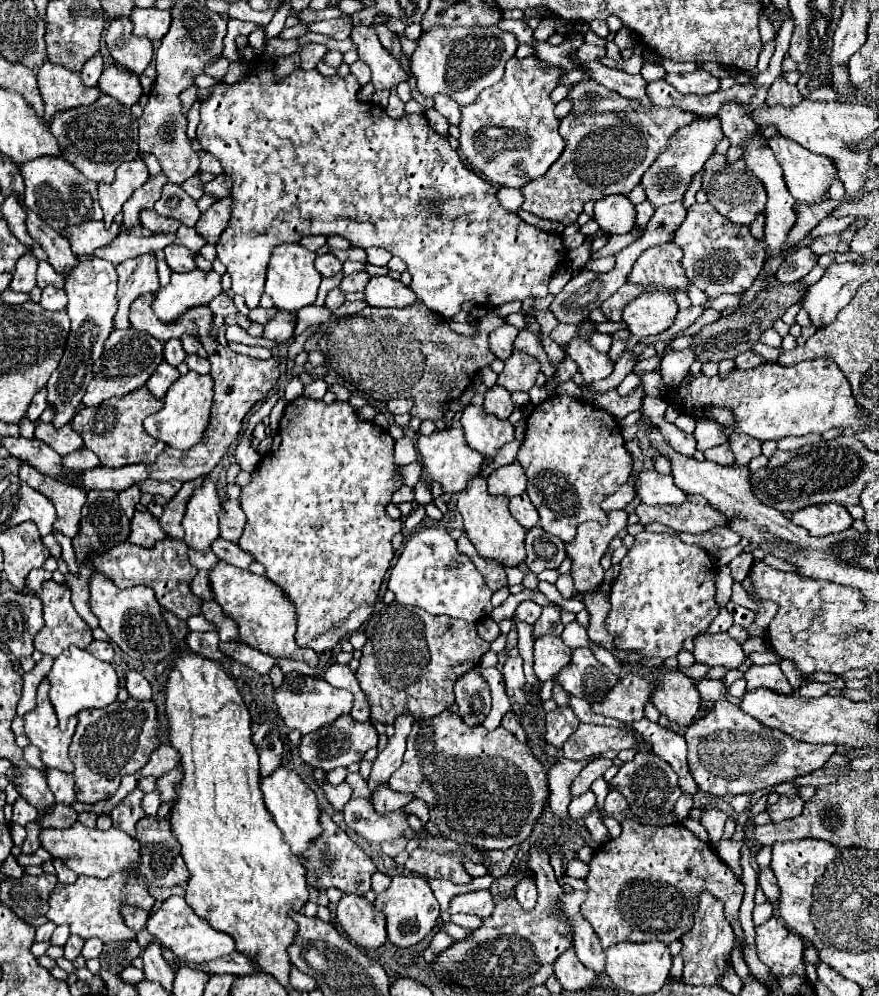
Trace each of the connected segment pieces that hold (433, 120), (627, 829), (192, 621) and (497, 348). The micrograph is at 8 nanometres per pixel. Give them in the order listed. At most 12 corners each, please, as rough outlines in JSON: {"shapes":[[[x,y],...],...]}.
{"shapes":[[[435,109],[425,116],[434,131],[446,138],[449,123]],[[621,822],[581,914],[607,950],[679,940],[741,882],[683,824]],[[191,616],[187,620],[193,632],[213,632],[213,626],[203,616]],[[509,324],[489,334],[489,348],[497,358],[507,360],[513,352],[519,330]]]}

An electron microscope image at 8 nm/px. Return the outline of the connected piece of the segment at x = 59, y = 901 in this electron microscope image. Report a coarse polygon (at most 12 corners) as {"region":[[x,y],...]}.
{"region":[[127,874],[57,882],[47,918],[105,944],[135,940],[121,906],[155,898]]}

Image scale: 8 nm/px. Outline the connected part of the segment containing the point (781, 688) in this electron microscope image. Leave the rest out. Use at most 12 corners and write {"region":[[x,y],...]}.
{"region":[[779,664],[751,666],[747,690],[769,688],[791,694]]}

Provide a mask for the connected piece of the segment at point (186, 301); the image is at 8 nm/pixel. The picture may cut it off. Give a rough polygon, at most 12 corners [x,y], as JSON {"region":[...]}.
{"region":[[173,272],[153,312],[175,324],[221,294],[217,272]]}

